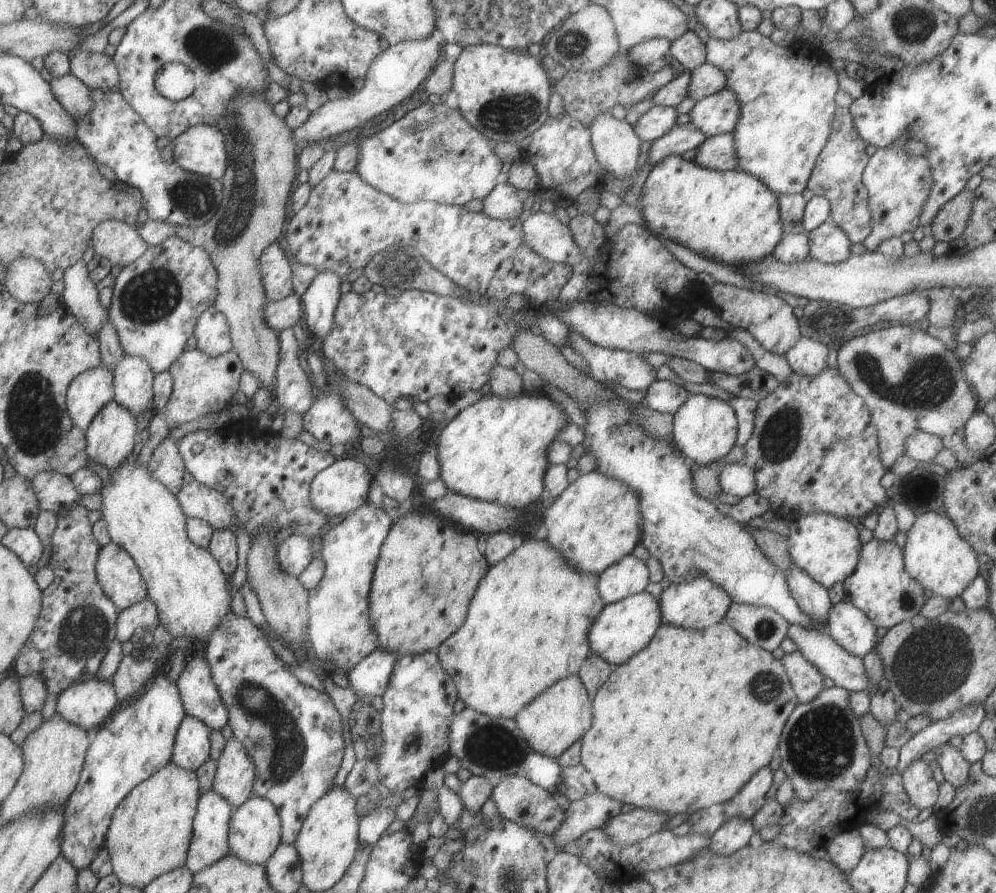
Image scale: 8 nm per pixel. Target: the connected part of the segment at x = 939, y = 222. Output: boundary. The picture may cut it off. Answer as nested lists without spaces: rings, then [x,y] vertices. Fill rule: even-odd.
[[[964,188],[942,206],[932,221],[932,232],[938,242],[952,242],[964,232],[972,214],[974,192]]]

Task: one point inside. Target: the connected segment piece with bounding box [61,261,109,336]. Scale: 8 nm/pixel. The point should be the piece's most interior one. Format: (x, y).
(81, 297)

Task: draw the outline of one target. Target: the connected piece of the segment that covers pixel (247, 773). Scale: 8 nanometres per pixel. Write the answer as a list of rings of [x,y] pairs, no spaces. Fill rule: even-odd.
[[[231,737],[217,760],[213,789],[235,809],[250,800],[255,780],[254,761],[242,742]]]

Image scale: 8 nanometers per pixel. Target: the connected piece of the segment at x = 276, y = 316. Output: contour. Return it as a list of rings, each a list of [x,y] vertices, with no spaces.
[[[297,293],[289,294],[279,301],[267,301],[264,310],[262,310],[264,322],[277,333],[293,328],[299,324],[298,320],[302,320],[302,317],[305,316],[302,304]]]

